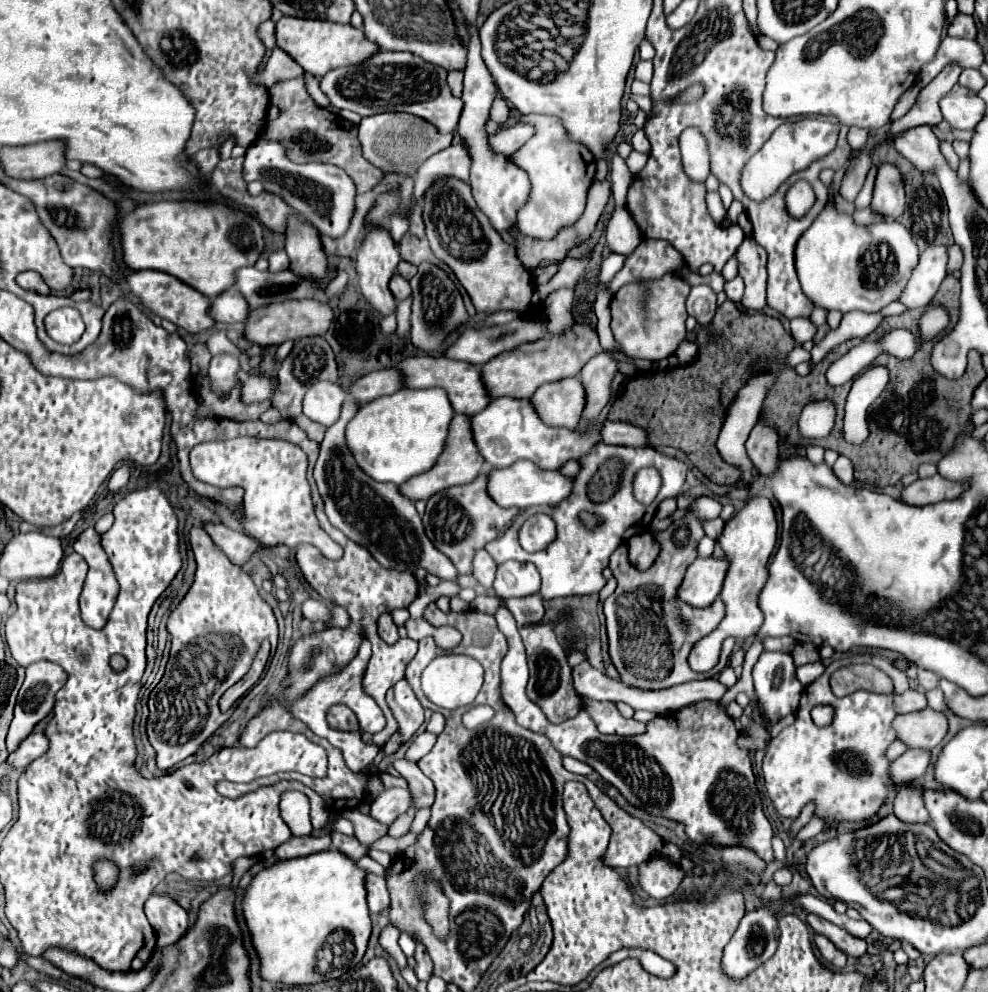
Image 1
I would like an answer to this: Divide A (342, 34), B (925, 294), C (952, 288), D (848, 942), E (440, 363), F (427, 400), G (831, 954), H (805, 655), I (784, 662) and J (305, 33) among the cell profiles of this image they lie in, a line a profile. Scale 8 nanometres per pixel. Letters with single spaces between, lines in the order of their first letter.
A J
B
C
D
E
F
G
H
I

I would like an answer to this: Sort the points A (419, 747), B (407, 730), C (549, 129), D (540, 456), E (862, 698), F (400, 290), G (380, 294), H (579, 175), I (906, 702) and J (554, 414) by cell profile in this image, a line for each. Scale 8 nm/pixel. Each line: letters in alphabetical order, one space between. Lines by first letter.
A
B
C H
D
E
F
G
I
J

